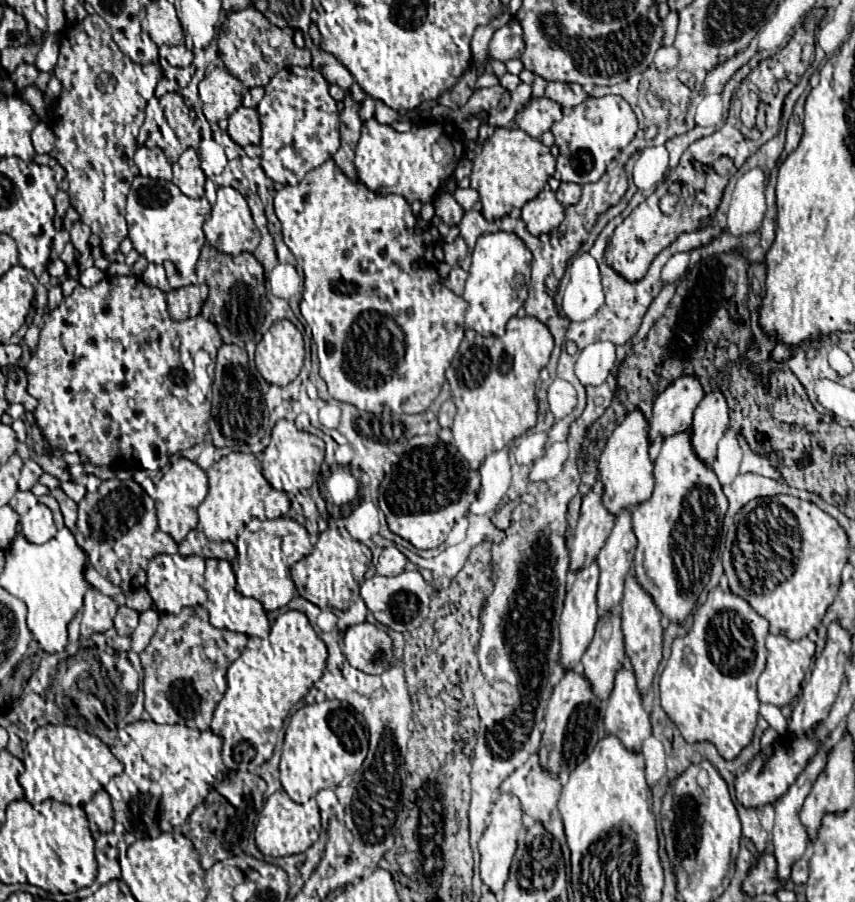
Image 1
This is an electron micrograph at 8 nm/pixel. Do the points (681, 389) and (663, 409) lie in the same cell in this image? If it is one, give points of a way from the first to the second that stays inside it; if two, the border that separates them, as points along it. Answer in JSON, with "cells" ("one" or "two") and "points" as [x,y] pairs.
{"cells":"one","points":[[666,396]]}

